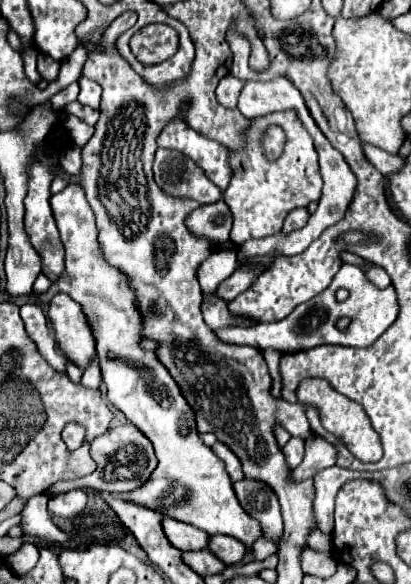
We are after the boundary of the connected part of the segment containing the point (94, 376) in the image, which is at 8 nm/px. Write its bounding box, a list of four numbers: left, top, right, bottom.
[81,360,101,390]

